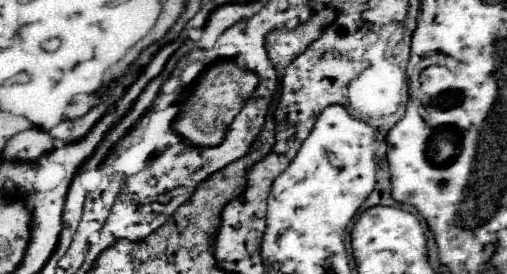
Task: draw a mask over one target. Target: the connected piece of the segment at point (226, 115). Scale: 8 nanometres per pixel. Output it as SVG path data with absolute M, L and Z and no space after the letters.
M219 61L219 63L211 65L201 75L201 79L195 83L193 93L189 93L189 97L183 101L181 113L175 119L173 129L181 137L185 137L187 143L191 143L191 145L217 145L217 143L221 143L221 139L225 137L225 131L217 131L214 128L227 129L243 107L243 103L251 97L257 83L259 83L257 77L247 69L241 69L235 61Z

